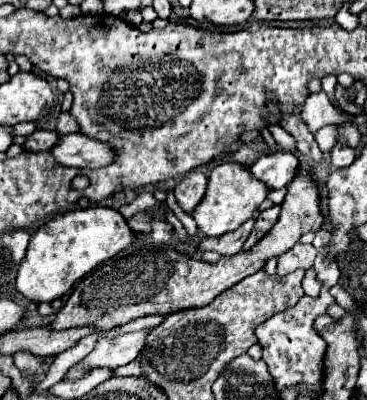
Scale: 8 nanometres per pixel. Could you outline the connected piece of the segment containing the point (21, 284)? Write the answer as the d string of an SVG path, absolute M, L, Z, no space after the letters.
M88 206L84 210L70 210L54 216L32 234L26 258L18 270L16 288L32 302L52 302L54 298L64 296L72 288L72 284L88 274L92 268L110 260L128 246L136 242L166 244L172 238L174 228L166 220L154 218L150 234L134 234L128 226L128 220L114 208Z

